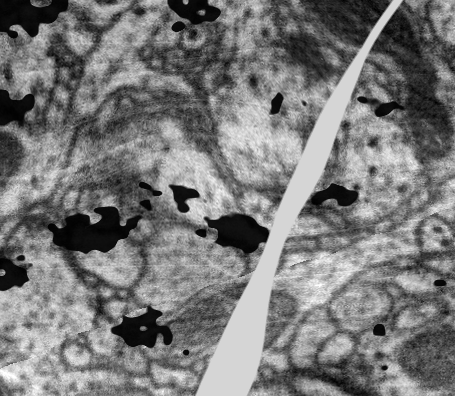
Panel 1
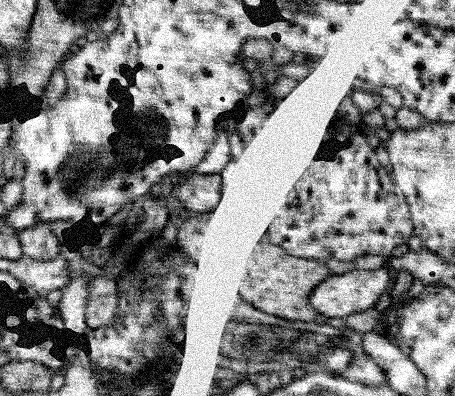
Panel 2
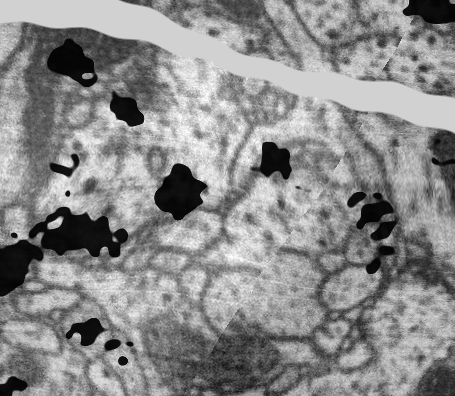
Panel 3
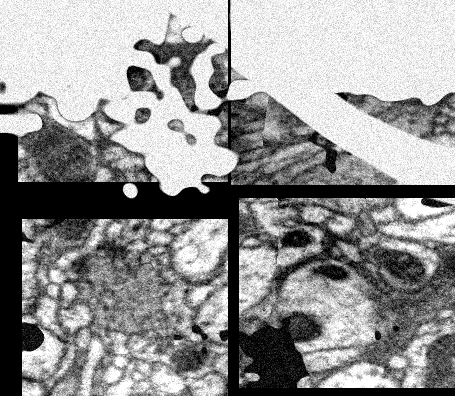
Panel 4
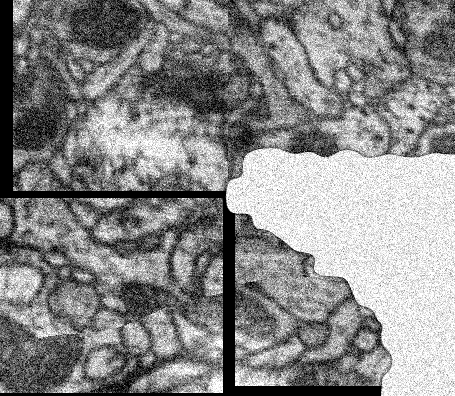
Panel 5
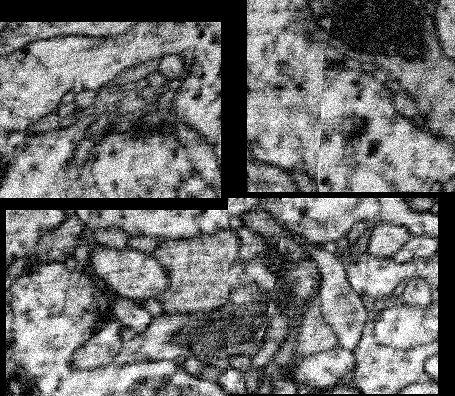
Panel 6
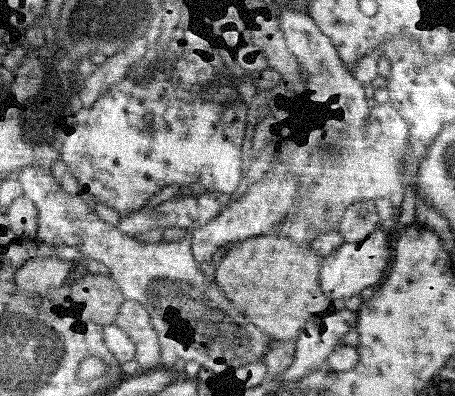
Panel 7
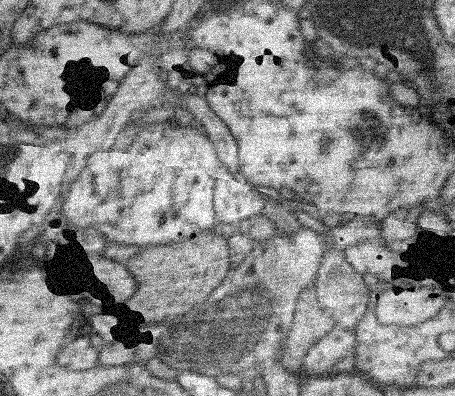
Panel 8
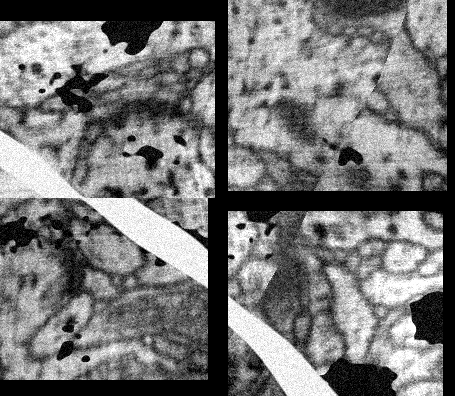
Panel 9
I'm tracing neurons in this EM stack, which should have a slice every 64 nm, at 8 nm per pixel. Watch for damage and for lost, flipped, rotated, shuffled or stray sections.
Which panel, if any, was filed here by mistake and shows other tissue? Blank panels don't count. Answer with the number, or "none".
4

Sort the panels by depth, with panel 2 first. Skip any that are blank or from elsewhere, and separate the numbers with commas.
2, 9, 6, 8, 3, 1, 7, 5

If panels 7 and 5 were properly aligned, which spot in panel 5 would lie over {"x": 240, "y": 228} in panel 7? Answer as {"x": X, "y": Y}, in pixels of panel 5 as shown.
{"x": 216, "y": 236}

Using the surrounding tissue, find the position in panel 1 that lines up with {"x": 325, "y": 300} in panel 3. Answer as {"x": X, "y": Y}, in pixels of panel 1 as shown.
{"x": 142, "y": 277}

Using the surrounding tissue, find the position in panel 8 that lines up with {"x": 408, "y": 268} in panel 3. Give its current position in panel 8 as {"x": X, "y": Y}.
{"x": 31, "y": 254}

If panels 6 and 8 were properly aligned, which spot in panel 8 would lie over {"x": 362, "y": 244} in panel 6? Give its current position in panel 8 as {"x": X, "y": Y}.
{"x": 368, "y": 227}

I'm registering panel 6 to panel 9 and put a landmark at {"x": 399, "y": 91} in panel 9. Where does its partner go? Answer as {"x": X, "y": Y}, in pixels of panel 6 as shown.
{"x": 431, "y": 99}

